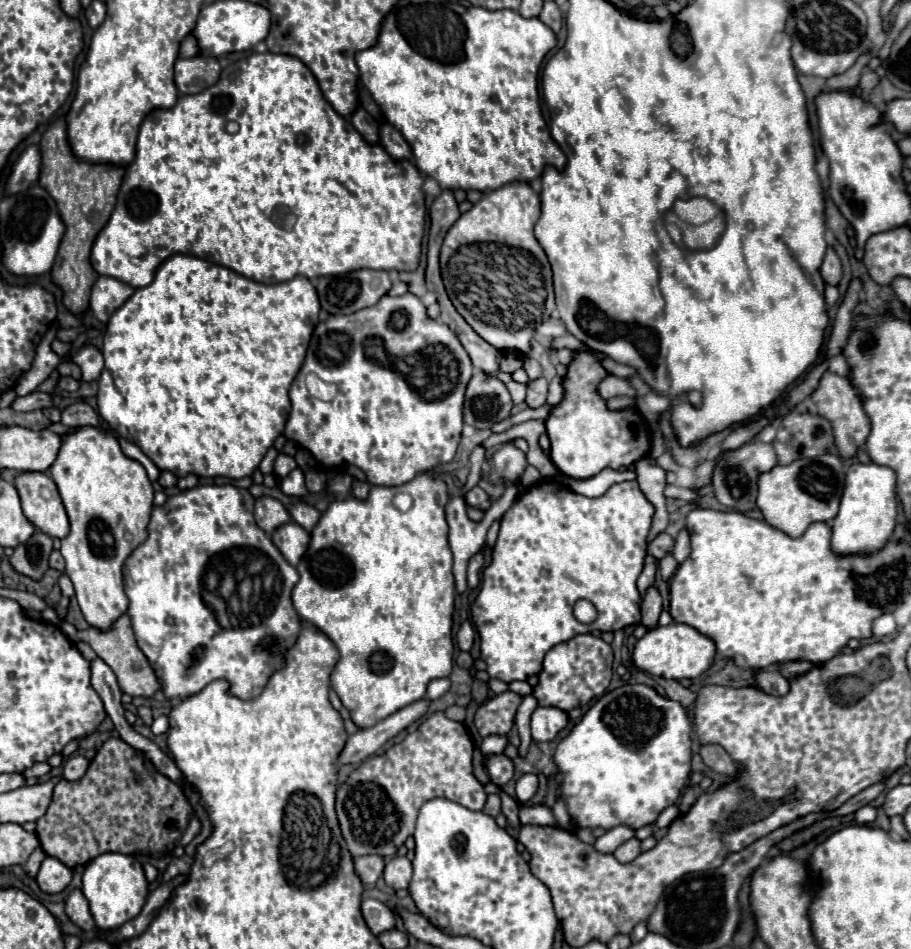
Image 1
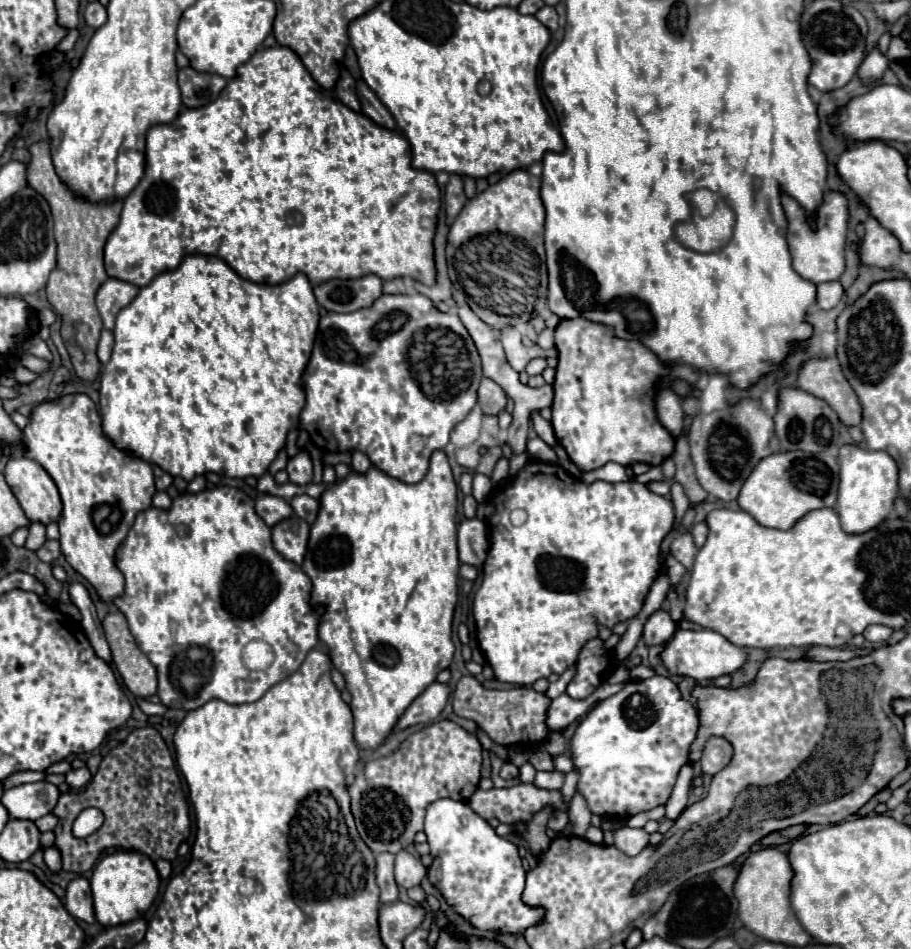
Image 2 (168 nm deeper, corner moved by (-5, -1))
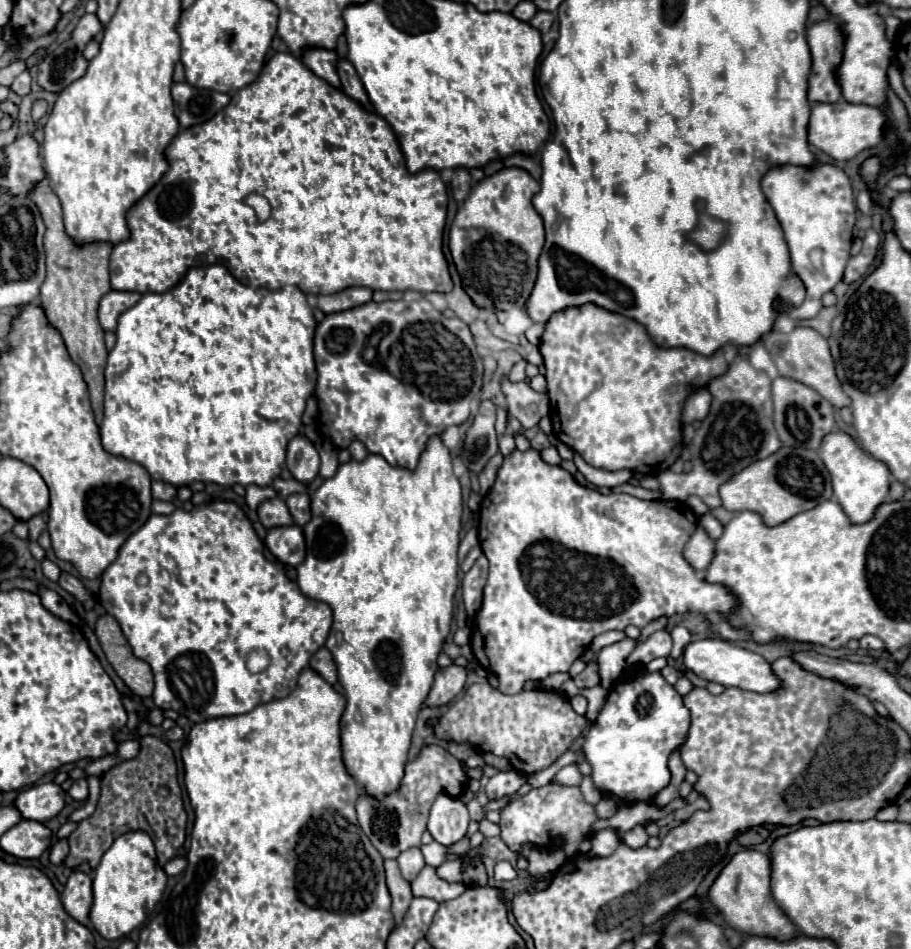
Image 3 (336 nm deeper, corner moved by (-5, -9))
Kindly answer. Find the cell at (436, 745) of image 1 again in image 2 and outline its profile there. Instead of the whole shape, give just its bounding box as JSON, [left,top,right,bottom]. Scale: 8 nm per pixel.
[349,719,481,853]

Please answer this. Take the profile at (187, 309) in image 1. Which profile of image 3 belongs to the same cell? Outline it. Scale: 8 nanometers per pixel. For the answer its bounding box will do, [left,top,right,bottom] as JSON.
[101,265,317,487]

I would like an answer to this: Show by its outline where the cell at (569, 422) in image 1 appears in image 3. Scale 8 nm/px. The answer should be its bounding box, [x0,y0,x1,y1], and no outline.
[541,305,729,475]

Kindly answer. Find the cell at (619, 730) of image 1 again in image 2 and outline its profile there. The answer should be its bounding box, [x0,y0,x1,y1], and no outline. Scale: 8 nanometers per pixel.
[571,677,699,817]

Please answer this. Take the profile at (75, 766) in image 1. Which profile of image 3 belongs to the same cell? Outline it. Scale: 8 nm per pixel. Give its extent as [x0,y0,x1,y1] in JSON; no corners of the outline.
[69,779,89,801]

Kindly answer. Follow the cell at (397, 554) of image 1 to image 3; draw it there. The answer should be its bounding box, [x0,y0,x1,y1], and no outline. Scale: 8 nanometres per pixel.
[297,437,461,797]

